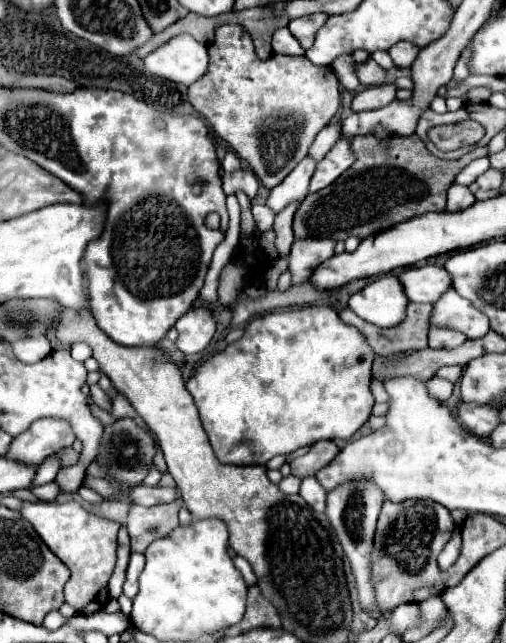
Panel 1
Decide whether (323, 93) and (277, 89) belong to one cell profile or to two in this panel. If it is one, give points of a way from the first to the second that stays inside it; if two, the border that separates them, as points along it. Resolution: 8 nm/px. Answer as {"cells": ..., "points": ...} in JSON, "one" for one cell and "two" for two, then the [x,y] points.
{"cells":"one","points":[[300,87]]}

